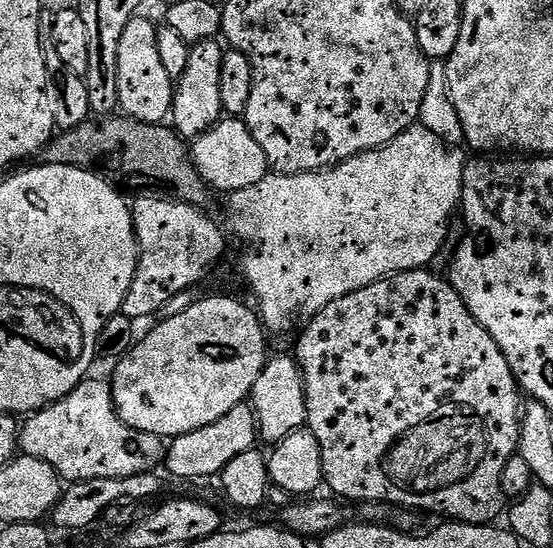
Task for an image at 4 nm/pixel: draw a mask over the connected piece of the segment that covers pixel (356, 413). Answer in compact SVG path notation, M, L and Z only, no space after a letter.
M421 269L387 275L385 279L374 281L374 285L366 285L366 289L358 289L346 297L338 297L338 301L330 301L326 309L307 320L303 328L305 331L299 332L294 348L294 358L304 374L308 414L306 426L312 430L314 437L318 437L318 449L322 449L323 486L329 487L333 496L344 501L356 499L360 503L386 503L407 507L420 513L433 511L434 514L444 515L440 517L447 517L457 523L492 525L506 511L506 500L500 484L502 469L506 469L506 461L510 461L510 457L517 455L520 450L522 388L517 383L516 374L510 369L502 349L498 349L494 337L490 337L490 333L486 333L482 325L478 325L478 321L470 313L462 297L458 297L451 282L447 278L439 279L430 272L431 270Z

